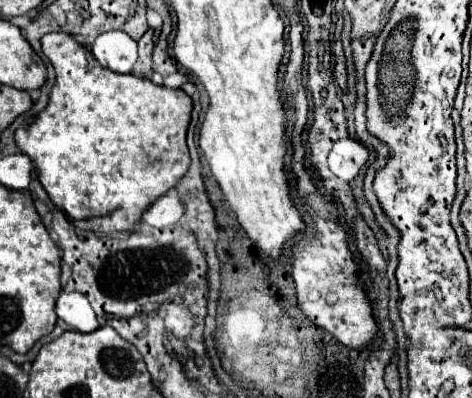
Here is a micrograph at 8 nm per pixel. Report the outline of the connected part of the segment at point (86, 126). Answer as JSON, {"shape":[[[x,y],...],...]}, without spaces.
{"shape":[[[48,33],[42,37],[42,53],[48,57],[48,61],[52,63],[52,67],[56,69],[56,83],[50,91],[48,97],[48,105],[46,109],[42,109],[36,117],[36,121],[32,121],[32,125],[28,125],[26,129],[16,129],[16,145],[18,149],[28,155],[32,159],[32,163],[36,165],[38,171],[38,179],[42,183],[42,187],[46,189],[50,201],[68,217],[72,219],[72,225],[78,229],[90,229],[94,233],[118,233],[118,231],[128,231],[132,229],[144,207],[148,207],[148,203],[152,203],[152,199],[158,199],[160,195],[164,195],[166,191],[170,191],[188,171],[190,165],[190,155],[188,155],[188,147],[186,147],[186,129],[190,123],[190,113],[192,113],[192,99],[182,91],[182,89],[168,89],[168,87],[160,87],[154,85],[148,79],[138,79],[134,75],[116,75],[114,71],[108,71],[104,67],[100,67],[96,63],[96,59],[92,57],[92,53],[82,47],[72,35],[68,33]]]}

